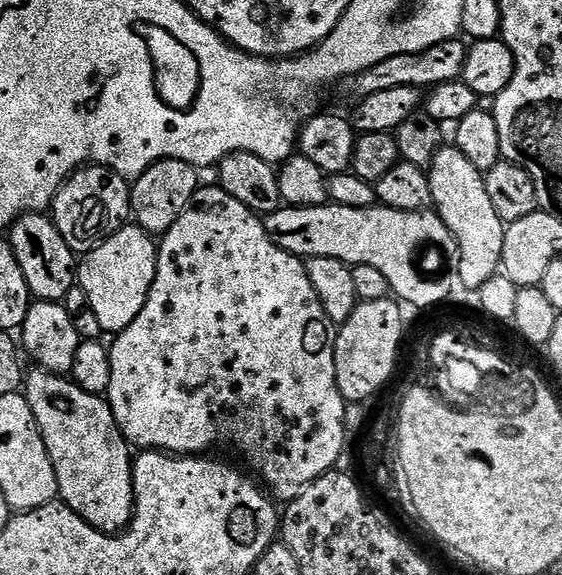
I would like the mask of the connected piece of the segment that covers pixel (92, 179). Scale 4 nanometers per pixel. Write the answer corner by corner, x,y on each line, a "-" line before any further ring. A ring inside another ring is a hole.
90,163
72,172
59,187
49,215
72,252
89,253
132,219
131,184
113,169

